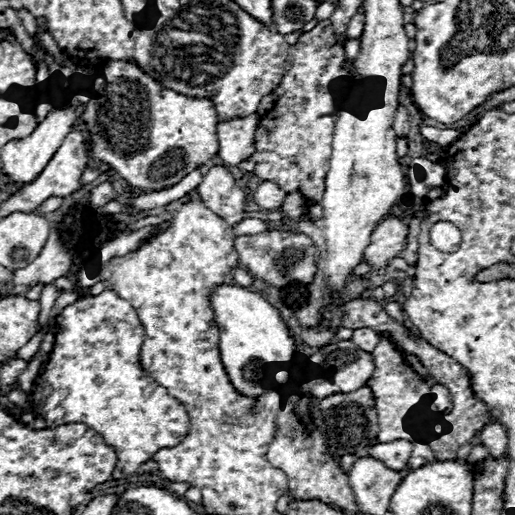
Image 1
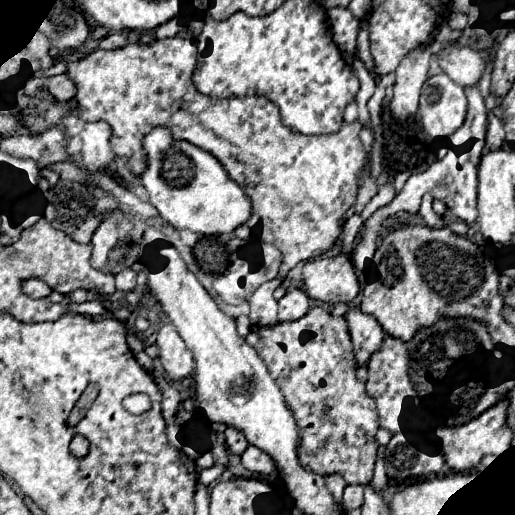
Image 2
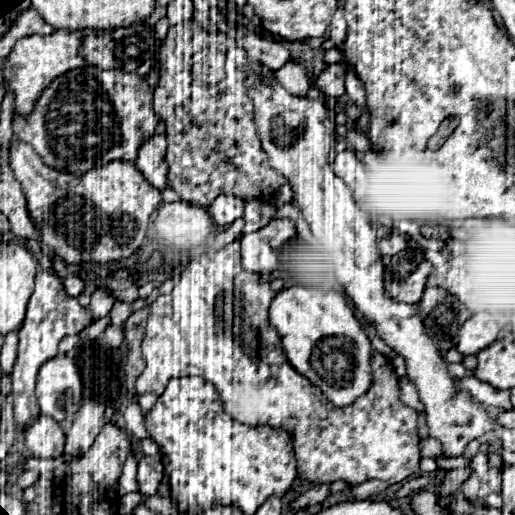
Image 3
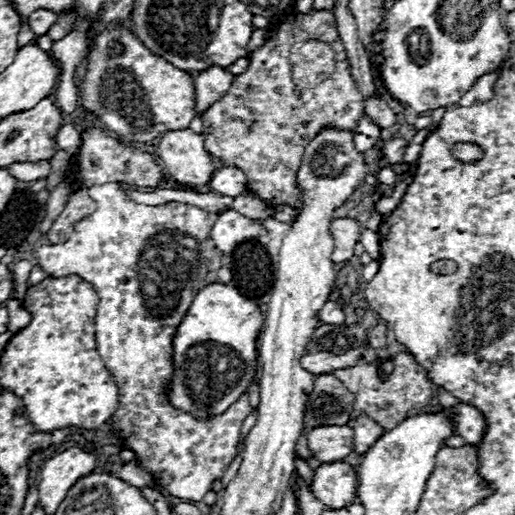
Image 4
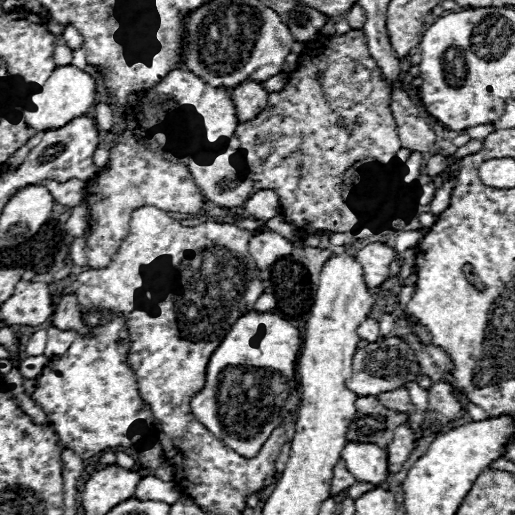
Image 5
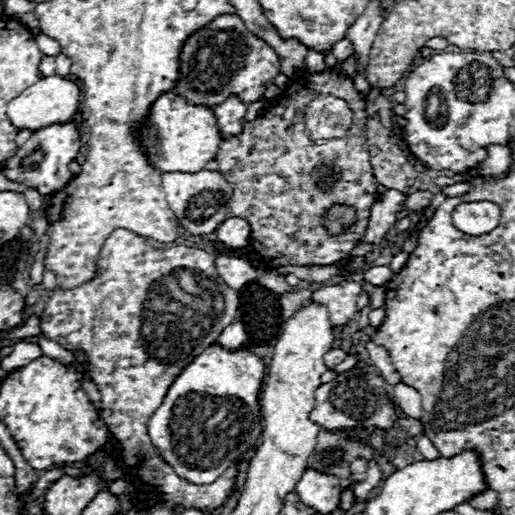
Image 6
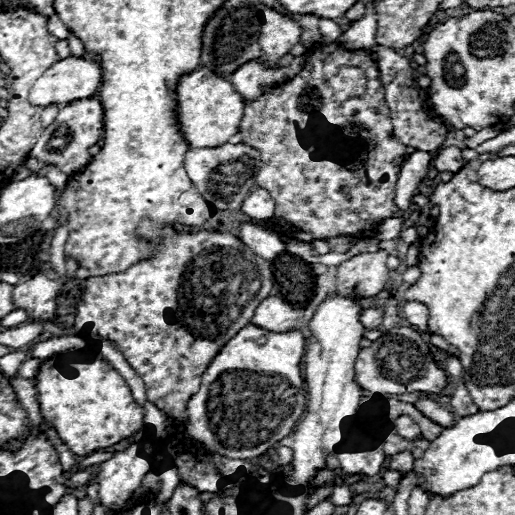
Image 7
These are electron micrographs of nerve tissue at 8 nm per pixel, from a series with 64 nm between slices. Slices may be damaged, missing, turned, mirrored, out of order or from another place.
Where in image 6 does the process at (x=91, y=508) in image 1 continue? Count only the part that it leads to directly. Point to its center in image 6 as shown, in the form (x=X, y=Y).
(x=64, y=502)

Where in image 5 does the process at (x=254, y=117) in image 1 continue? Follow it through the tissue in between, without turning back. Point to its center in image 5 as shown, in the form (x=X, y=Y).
(x=250, y=99)

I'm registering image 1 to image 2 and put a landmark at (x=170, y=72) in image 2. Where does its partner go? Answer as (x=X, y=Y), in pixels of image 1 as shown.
(x=191, y=451)

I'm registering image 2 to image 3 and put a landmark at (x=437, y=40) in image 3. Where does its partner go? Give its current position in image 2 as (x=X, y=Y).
(x=100, y=492)

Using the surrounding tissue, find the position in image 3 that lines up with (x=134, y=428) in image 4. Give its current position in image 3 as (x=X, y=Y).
(x=321, y=458)

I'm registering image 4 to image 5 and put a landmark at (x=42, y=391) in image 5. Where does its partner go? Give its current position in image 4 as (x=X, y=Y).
(x=5, y=368)

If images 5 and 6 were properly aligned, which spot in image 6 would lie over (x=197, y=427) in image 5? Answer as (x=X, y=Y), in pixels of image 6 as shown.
(x=154, y=449)

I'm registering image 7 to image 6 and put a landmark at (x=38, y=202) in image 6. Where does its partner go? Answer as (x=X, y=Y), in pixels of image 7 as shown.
(x=63, y=189)

